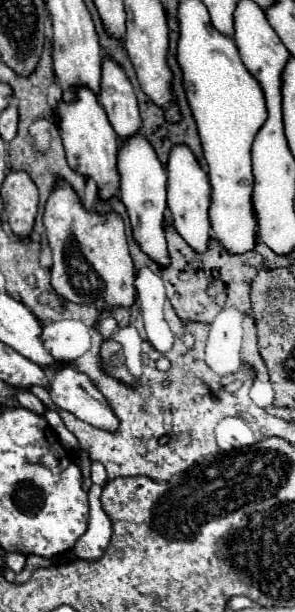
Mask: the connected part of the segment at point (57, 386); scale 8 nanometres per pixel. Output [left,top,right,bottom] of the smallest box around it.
[49,369,119,429]

